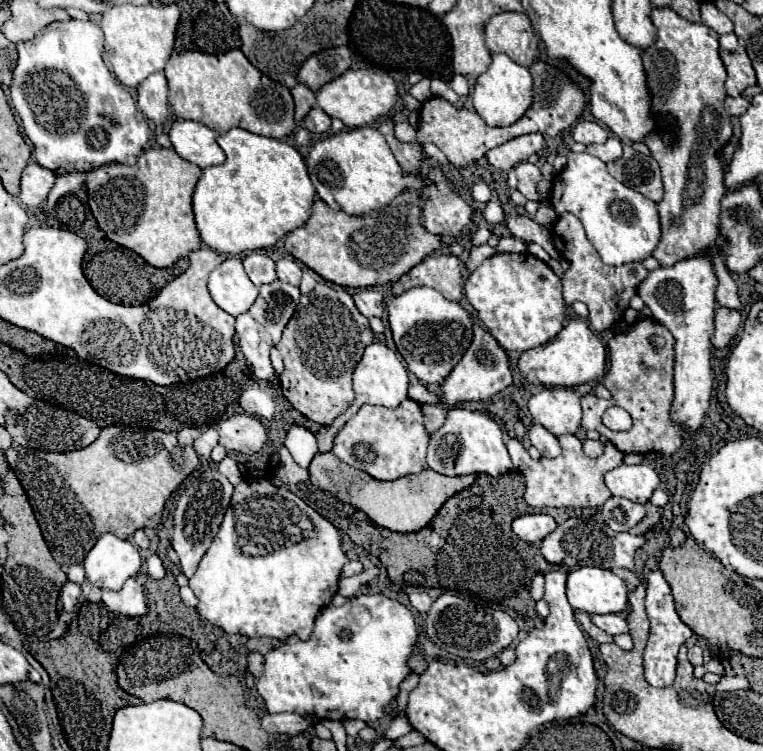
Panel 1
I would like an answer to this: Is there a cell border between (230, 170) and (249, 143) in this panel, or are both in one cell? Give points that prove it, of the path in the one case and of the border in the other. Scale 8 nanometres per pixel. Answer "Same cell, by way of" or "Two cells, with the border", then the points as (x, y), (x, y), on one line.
Same cell, by way of (237, 160), (255, 148)

